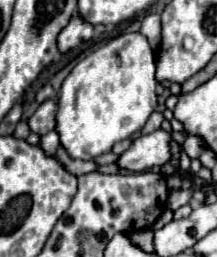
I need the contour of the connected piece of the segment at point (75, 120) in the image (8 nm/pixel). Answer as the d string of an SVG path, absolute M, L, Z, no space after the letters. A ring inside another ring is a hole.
M125 33L85 57L75 65L59 91L57 133L61 145L75 159L93 159L109 153L113 143L129 139L143 129L145 121L157 107L155 55L147 37ZM99 87L117 87L99 97Z

